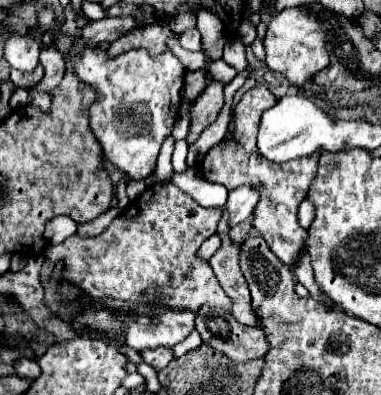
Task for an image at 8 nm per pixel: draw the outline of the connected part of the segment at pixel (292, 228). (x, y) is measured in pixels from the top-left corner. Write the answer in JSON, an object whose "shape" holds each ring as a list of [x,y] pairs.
{"shape":[[[258,83],[250,91],[246,91],[240,99],[240,103],[234,107],[234,137],[214,145],[202,161],[198,161],[196,171],[212,183],[220,183],[226,189],[250,185],[260,193],[260,201],[254,207],[252,213],[252,225],[262,233],[268,247],[278,255],[278,259],[286,265],[292,265],[298,259],[298,253],[302,251],[308,233],[298,225],[298,205],[304,201],[312,179],[316,177],[316,165],[320,151],[286,161],[286,163],[272,163],[266,157],[260,155],[256,147],[256,135],[258,135],[258,123],[266,109],[270,109],[276,103],[276,95],[264,85]]]}

